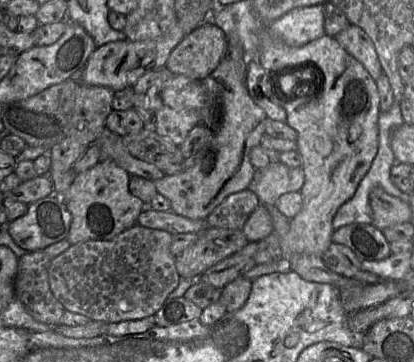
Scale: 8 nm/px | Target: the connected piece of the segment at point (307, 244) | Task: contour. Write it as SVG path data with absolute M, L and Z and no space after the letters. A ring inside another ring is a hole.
M263 25L258 32L257 61L266 70L278 71L275 72L277 76L294 73L297 70L307 71L310 75L306 88L311 96L287 103L280 101L279 97L279 104L287 112L285 122L297 132L297 150L301 155L301 166L305 173L305 180L300 190L303 206L290 220L288 247L296 253L322 257L333 242L332 222L336 212L341 205L353 197L377 155L380 113L377 83L356 58L348 53L334 37L327 34L303 46L290 46L274 36L267 25Z

